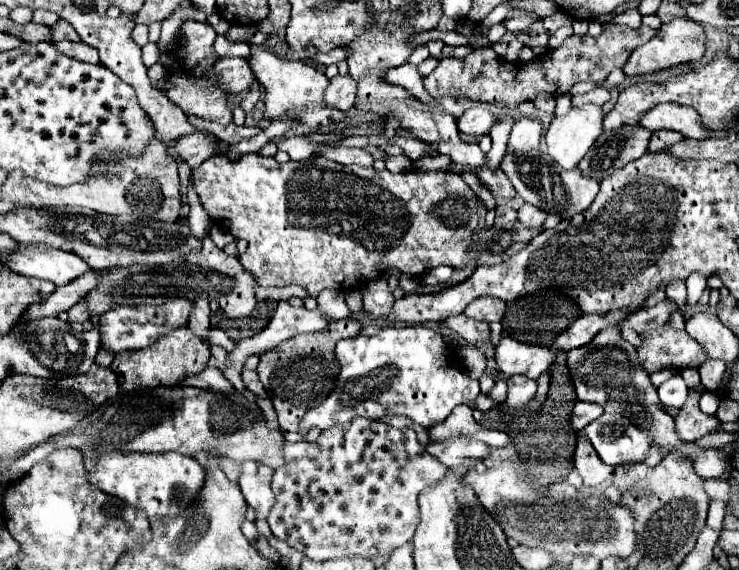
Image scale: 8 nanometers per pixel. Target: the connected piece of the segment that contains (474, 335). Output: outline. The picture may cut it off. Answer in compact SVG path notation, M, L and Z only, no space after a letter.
M459 313L455 317L449 317L445 321L441 321L443 325L447 325L449 329L457 331L459 335L463 335L463 339L471 345L477 345L481 341L489 339L489 325L485 321L475 321L469 319L465 313Z

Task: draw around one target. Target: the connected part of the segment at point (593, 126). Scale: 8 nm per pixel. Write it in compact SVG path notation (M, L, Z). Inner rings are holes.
M593 103L583 105L583 107L573 107L567 115L561 115L561 117L555 115L549 129L547 129L547 135L545 135L551 159L557 165L561 165L563 169L573 169L583 159L583 155L591 149L595 139L601 135L603 117L605 117L603 109L599 105L593 105Z

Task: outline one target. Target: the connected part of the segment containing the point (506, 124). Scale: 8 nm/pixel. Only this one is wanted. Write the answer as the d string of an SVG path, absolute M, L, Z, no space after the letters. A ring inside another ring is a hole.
M505 115L505 117L501 117L495 125L493 125L493 129L491 129L491 133L489 133L489 137L493 139L493 147L491 147L491 151L487 153L487 157L489 157L489 169L495 169L495 167L499 167L499 163L501 163L501 159L503 159L503 155L505 155L505 149L507 149L507 139L509 139L509 133L511 133L511 127L513 127L513 123L515 123L515 119L511 117L511 115Z

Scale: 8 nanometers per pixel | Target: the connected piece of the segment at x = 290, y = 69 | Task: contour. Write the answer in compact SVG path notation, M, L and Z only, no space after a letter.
M253 51L247 57L247 63L251 67L251 71L255 73L257 81L265 87L265 111L269 113L271 119L281 119L283 115L291 115L293 119L319 129L323 125L329 125L333 121L343 121L345 113L337 111L337 109L329 109L323 105L323 91L329 83L329 79L319 73L311 63L305 61L289 61L289 59L281 59L269 51Z

